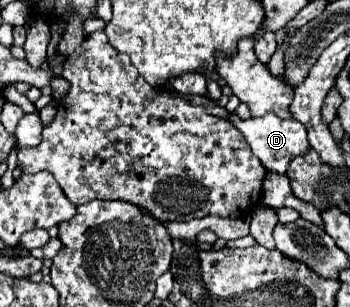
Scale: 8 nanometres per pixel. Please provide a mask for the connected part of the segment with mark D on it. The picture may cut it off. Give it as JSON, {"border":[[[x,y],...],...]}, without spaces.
{"border":[[[232,114],[230,122],[242,132],[242,136],[250,144],[252,152],[260,158],[262,166],[274,174],[284,174],[290,160],[294,156],[304,154],[310,148],[308,138],[306,138],[306,128],[302,128],[302,124],[298,124],[298,120],[294,120],[294,118],[280,118],[280,116],[268,114],[268,116],[260,116],[260,118],[240,120],[236,114]]]}

